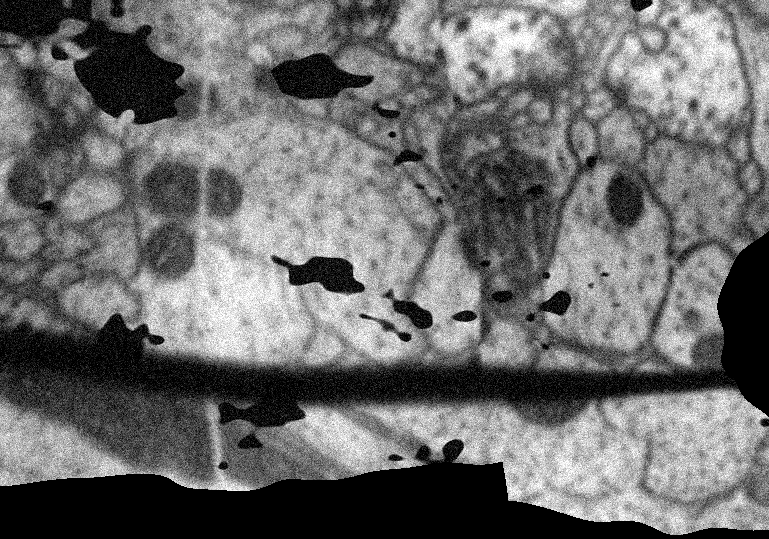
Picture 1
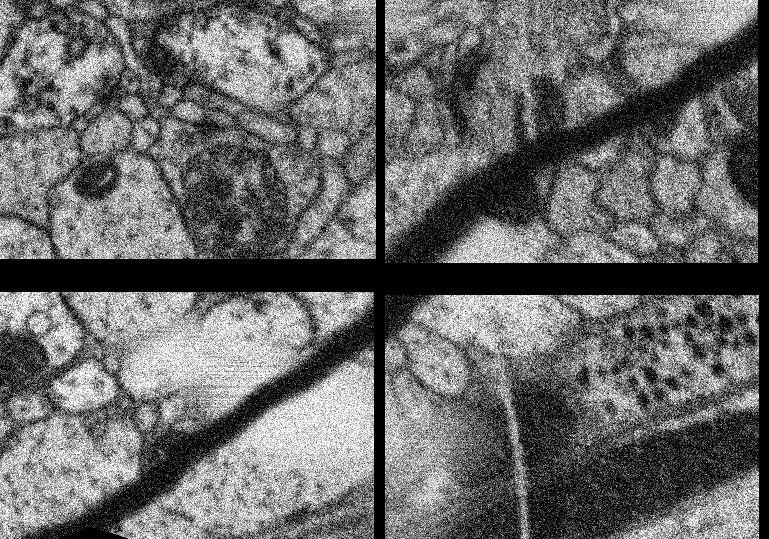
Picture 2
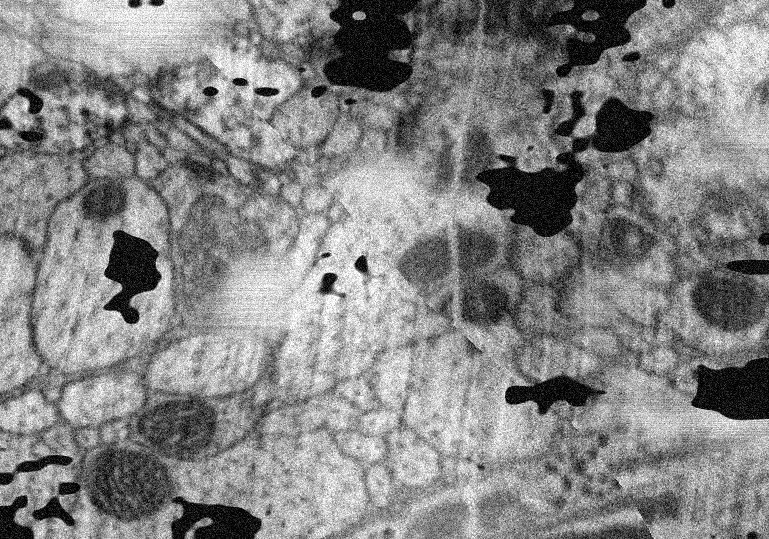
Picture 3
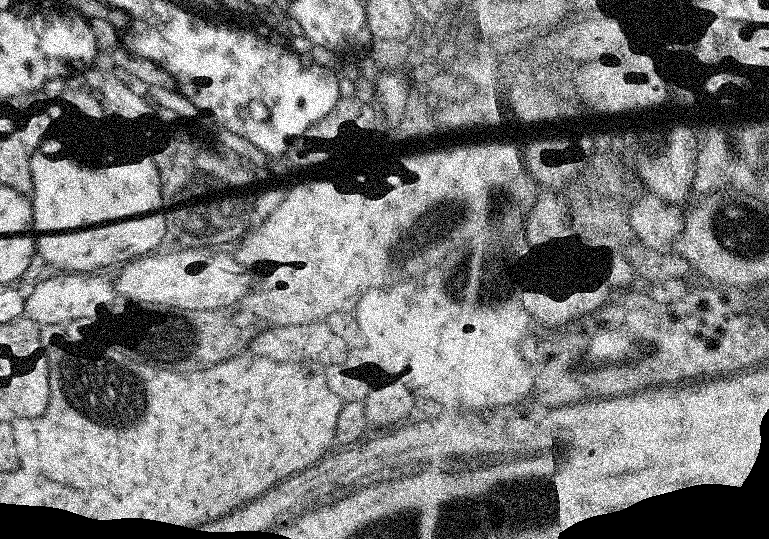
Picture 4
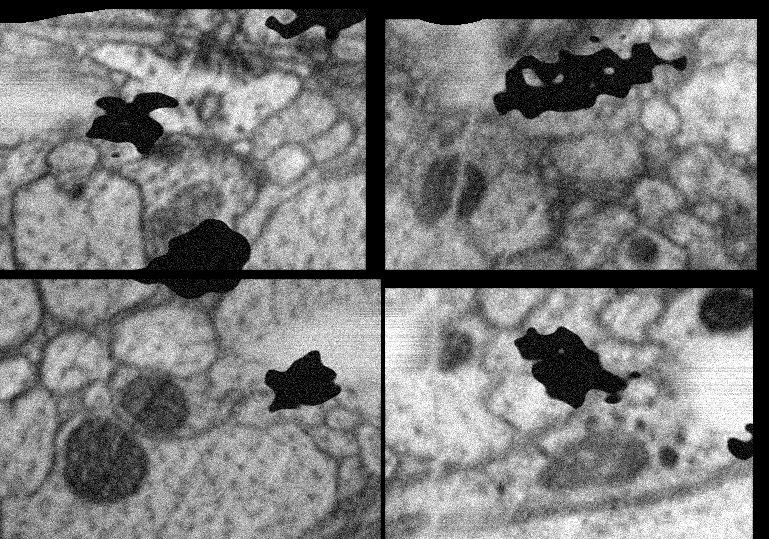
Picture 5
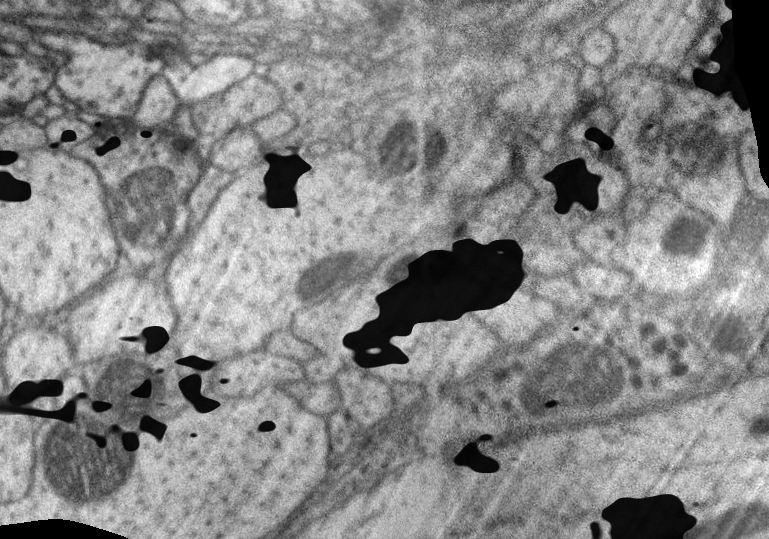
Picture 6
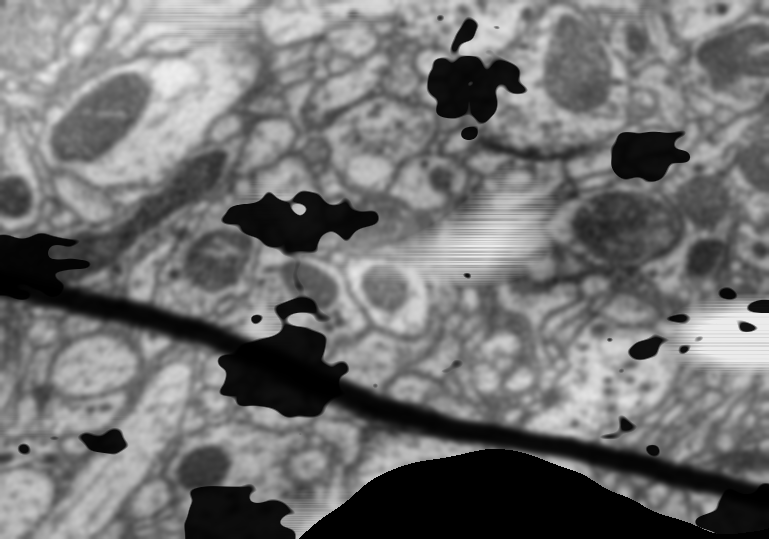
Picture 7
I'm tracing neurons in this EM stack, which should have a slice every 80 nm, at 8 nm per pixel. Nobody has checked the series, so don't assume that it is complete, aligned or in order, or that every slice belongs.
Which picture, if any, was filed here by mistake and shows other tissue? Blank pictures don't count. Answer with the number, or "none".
7

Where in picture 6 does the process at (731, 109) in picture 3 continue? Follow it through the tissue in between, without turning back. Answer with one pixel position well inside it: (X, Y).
(660, 26)

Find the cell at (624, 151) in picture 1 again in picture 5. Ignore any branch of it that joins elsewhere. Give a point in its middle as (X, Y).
(79, 153)

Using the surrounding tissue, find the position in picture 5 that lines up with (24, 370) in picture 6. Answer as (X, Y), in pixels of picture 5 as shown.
(54, 366)

